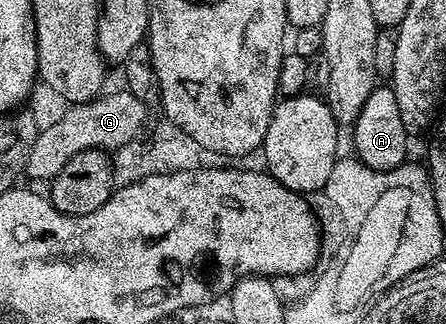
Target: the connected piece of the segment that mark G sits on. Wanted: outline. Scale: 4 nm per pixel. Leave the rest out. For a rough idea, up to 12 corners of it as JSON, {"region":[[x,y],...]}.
{"region":[[129,90],[67,107],[39,131],[27,177],[49,182],[80,150],[139,139],[147,101]]}

